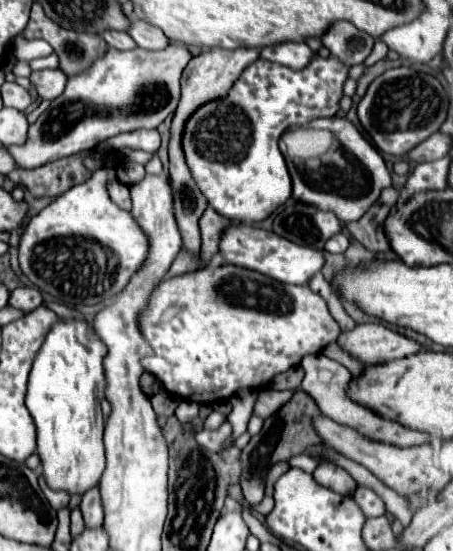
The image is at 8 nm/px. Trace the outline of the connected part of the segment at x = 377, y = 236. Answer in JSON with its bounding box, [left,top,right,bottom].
[347,201,391,251]

